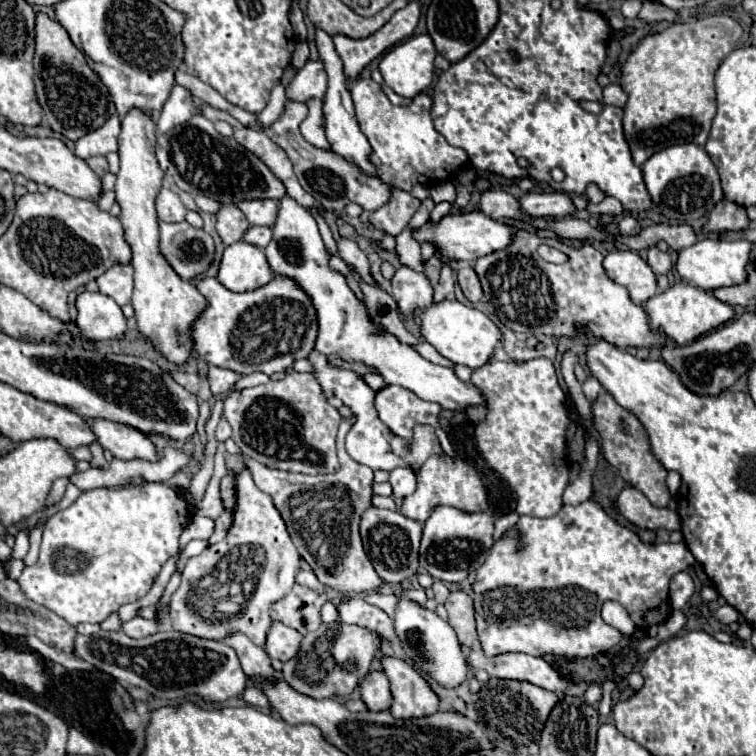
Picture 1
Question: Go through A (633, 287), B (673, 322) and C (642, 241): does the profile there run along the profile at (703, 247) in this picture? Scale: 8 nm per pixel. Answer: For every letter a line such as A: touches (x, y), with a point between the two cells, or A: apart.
A: apart
B: touches (694, 285)
C: touches (688, 246)

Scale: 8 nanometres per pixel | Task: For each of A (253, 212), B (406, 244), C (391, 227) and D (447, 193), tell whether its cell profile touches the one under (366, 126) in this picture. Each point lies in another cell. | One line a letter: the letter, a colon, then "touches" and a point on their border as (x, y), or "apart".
A: apart
B: apart
C: touches (400, 188)
D: touches (440, 183)

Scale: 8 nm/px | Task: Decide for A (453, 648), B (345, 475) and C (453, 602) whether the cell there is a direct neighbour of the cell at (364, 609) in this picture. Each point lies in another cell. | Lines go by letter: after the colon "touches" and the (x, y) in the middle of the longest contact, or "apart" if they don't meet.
A: touches (395, 630)
B: touches (352, 595)
C: apart

